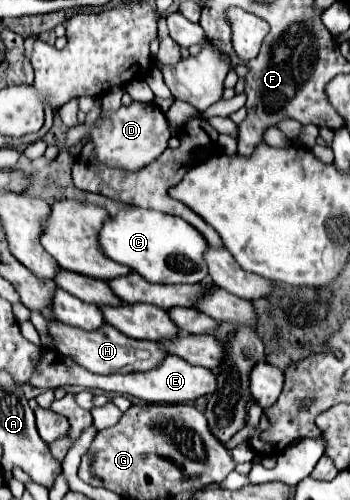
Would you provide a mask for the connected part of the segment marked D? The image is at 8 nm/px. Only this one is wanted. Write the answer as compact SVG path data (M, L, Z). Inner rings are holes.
M132 102L128 108L122 106L118 112L104 118L102 124L92 130L90 140L96 144L96 158L100 162L132 172L158 158L168 148L170 136L172 134L168 130L168 120L154 102Z

